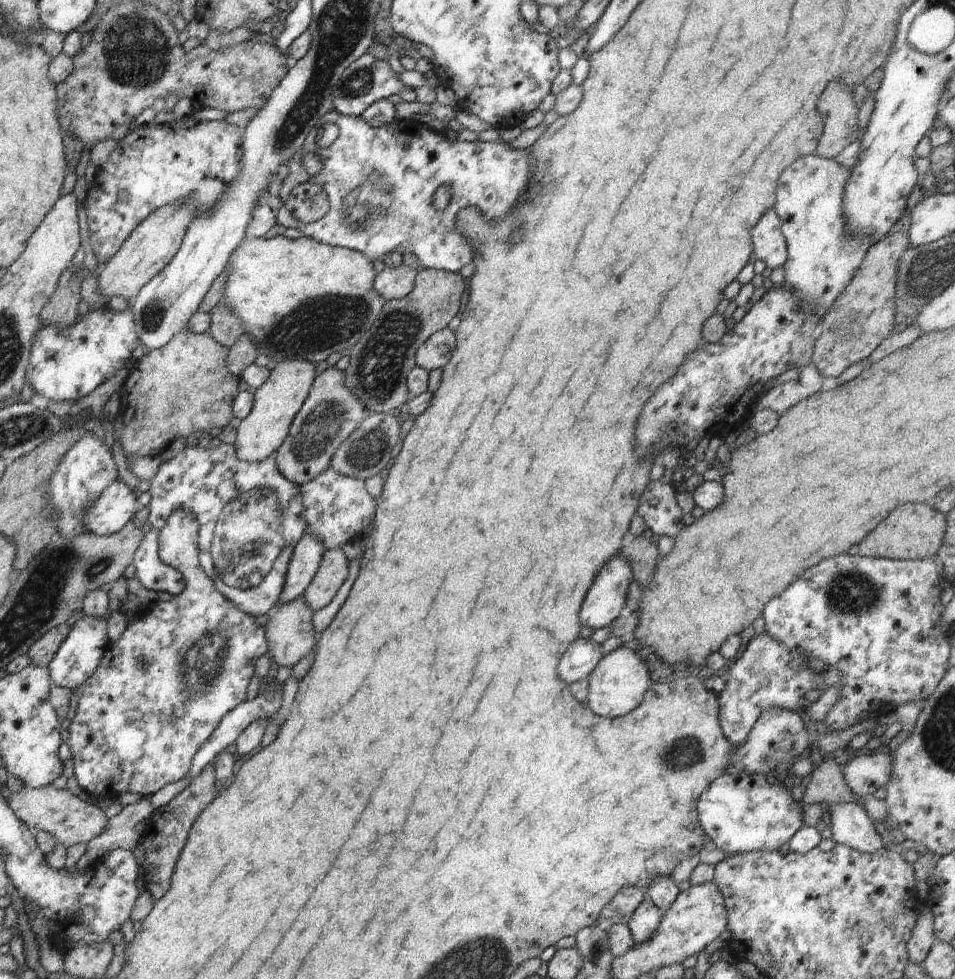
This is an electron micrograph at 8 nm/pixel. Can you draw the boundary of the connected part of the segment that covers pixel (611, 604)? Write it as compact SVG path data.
M616 554L616 558L610 558L610 562L602 566L602 572L598 572L586 594L580 612L584 626L598 630L614 622L621 615L632 580L631 564L620 554Z

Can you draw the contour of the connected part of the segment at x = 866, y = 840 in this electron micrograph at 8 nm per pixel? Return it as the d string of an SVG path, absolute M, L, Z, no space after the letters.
M843 802L829 806L829 834L837 844L861 853L876 854L884 848L873 820L858 802Z

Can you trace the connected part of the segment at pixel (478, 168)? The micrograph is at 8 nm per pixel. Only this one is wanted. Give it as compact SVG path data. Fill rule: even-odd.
M332 110L328 114L326 114L325 119L322 121L322 124L325 122L333 122L338 126L339 128L339 137L335 140L335 142L327 147L327 148L321 148L316 143L316 133L318 132L318 129L320 127L314 127L310 132L308 133L308 136L306 137L306 140L304 141L304 144L302 145L302 148L287 162L287 165L289 166L290 172L289 176L286 180L284 180L280 194L278 195L278 198L284 203L277 214L277 224L284 226L284 228L298 228L302 234L305 234L306 237L313 238L314 240L317 240L318 242L332 245L335 247L344 247L347 249L352 249L358 252L361 252L363 255L366 255L371 262L373 262L376 258L382 258L386 256L388 253L398 253L398 254L406 254L407 252L416 254L416 256L419 258L420 265L424 269L436 269L436 270L445 270L450 271L453 273L458 273L461 268L464 268L466 264L470 264L470 262L473 262L473 258L475 257L475 248L473 247L473 244L469 241L469 238L466 235L463 235L458 229L457 229L457 216L458 213L466 207L476 207L478 209L478 212L483 215L488 221L492 222L498 222L503 219L506 215L509 214L509 212L517 205L518 197L521 194L524 194L524 191L527 189L527 182L530 180L531 175L535 172L535 158L533 157L533 154L531 153L530 149L514 149L510 147L508 143L505 143L503 140L497 140L497 141L480 141L478 139L477 141L456 141L455 143L448 142L448 139L442 134L442 132L438 132L435 130L432 130L430 127L428 127L425 124L422 124L421 122L415 122L411 119L395 119L390 124L381 126L381 127L371 127L370 125L366 124L366 121L360 116L360 117L351 117L350 115L343 115L340 113L337 113L336 111ZM308 153L314 153L315 155L319 155L323 162L323 169L318 174L311 175L310 173L307 173L307 170L304 168L302 158L305 154ZM441 186L450 186L450 204L446 207L446 210L438 210L433 203L433 196L436 190L440 188Z

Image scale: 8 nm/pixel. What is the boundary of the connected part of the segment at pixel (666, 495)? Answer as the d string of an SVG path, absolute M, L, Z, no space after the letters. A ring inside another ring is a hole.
M650 481L642 493L637 512L654 534L676 538L685 527L684 514L676 502L673 485Z

